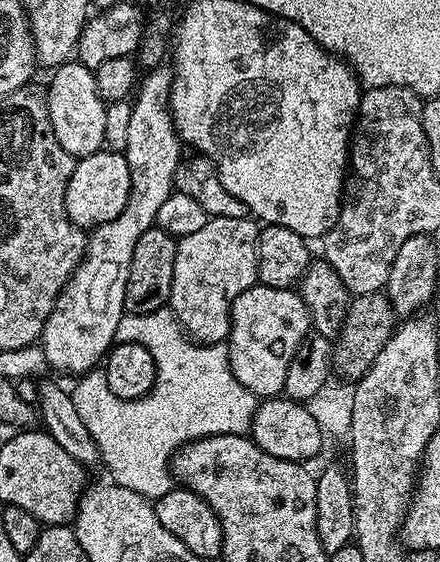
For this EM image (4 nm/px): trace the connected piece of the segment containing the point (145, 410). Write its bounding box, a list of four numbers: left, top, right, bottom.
[80,306,260,501]

